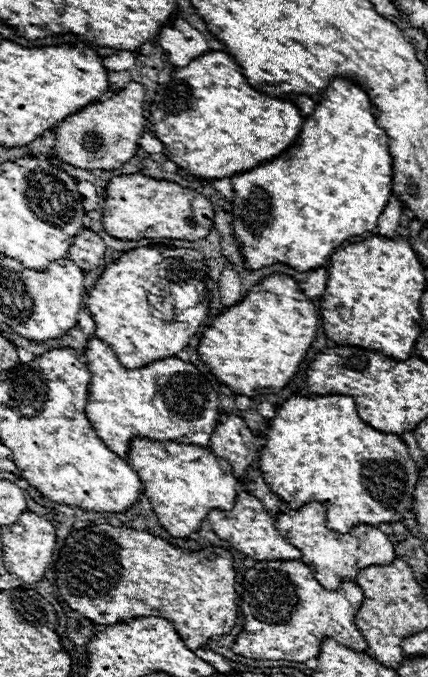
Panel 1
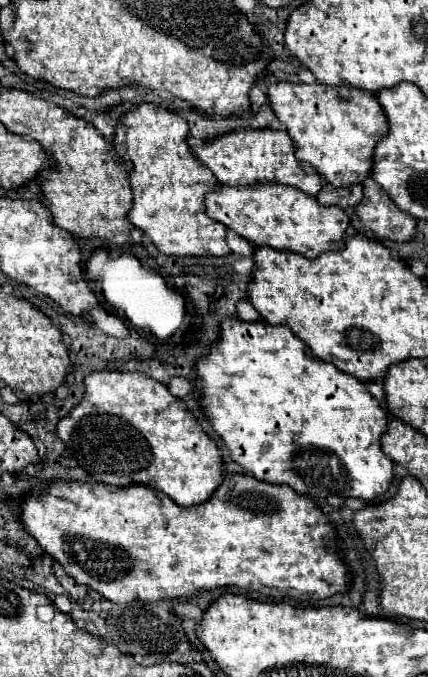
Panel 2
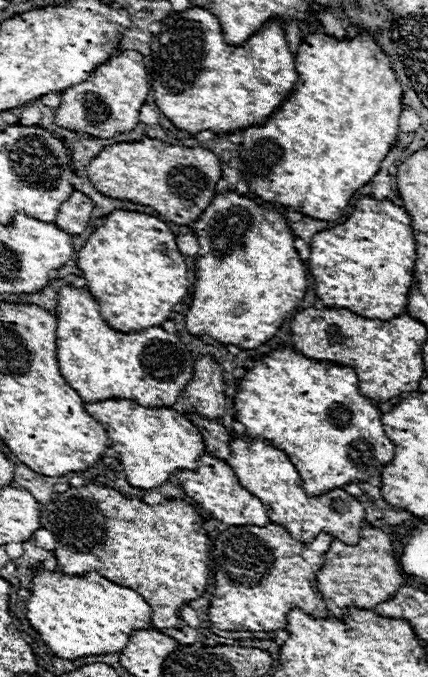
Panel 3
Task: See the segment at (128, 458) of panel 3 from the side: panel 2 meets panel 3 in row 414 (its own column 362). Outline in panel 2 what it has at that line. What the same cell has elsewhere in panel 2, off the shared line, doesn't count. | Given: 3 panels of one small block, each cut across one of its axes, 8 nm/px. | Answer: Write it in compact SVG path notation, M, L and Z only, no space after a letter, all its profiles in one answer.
M278 82L270 86L268 96L274 114L286 126L290 138L296 144L296 158L312 164L312 168L316 168L326 182L336 188L346 188L362 184L362 178L368 178L372 174L374 148L388 132L388 118L374 94L362 94L362 90L334 90L334 86L326 84Z

